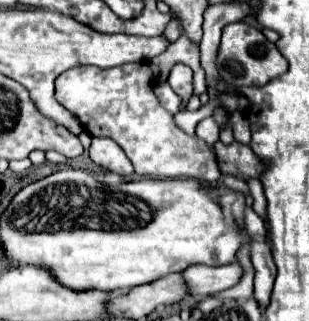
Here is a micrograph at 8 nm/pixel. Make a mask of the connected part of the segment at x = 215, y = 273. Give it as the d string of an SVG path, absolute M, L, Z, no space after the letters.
M234 263L234 265L222 265L218 269L202 269L202 265L198 269L186 269L184 277L186 283L190 285L190 295L204 299L208 295L226 291L230 287L234 287L244 275L244 269Z

